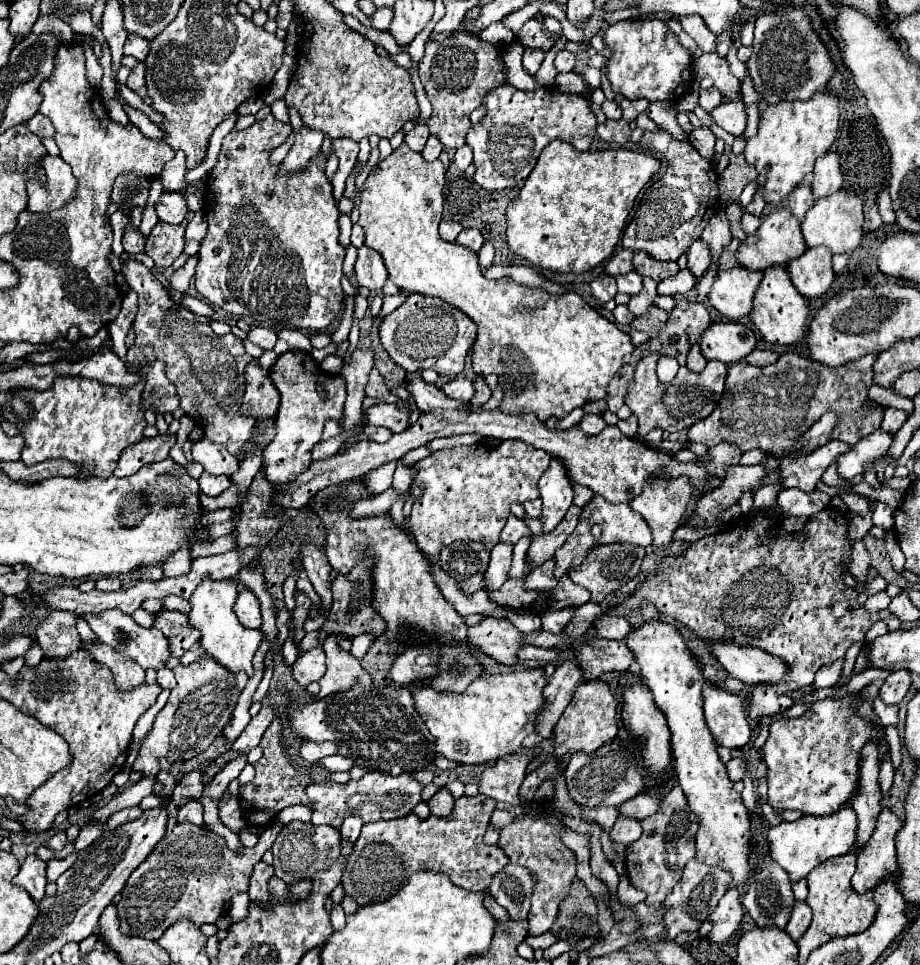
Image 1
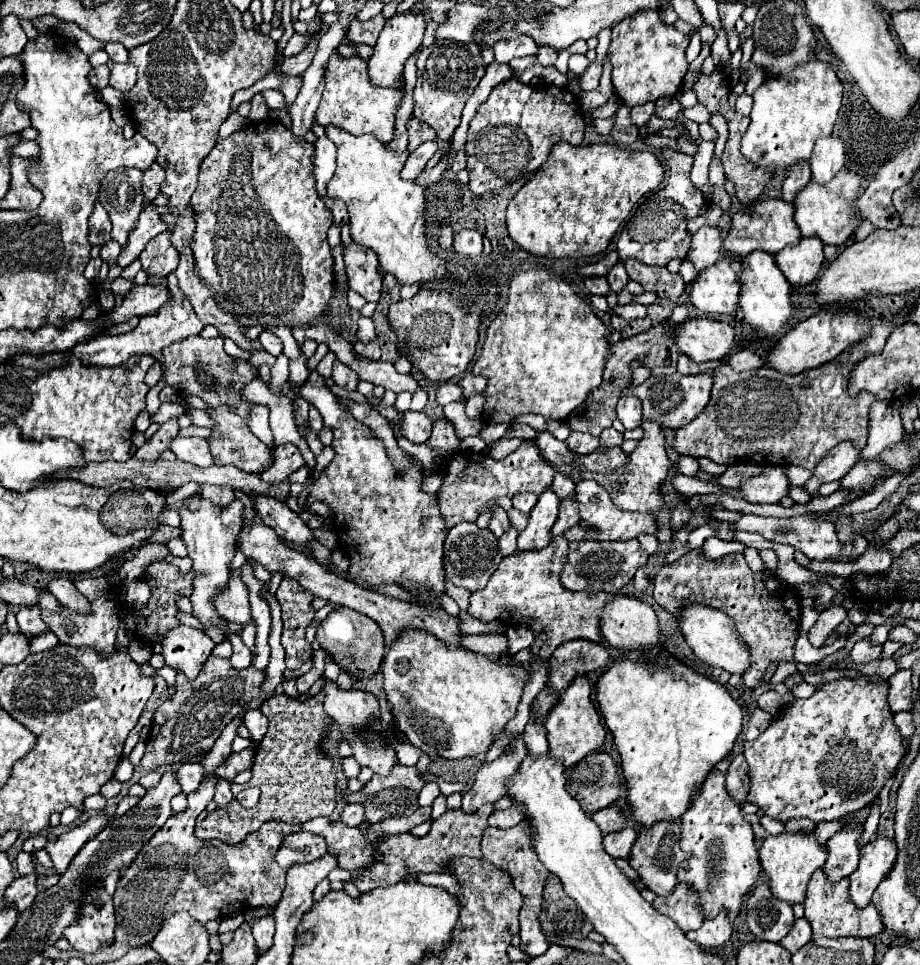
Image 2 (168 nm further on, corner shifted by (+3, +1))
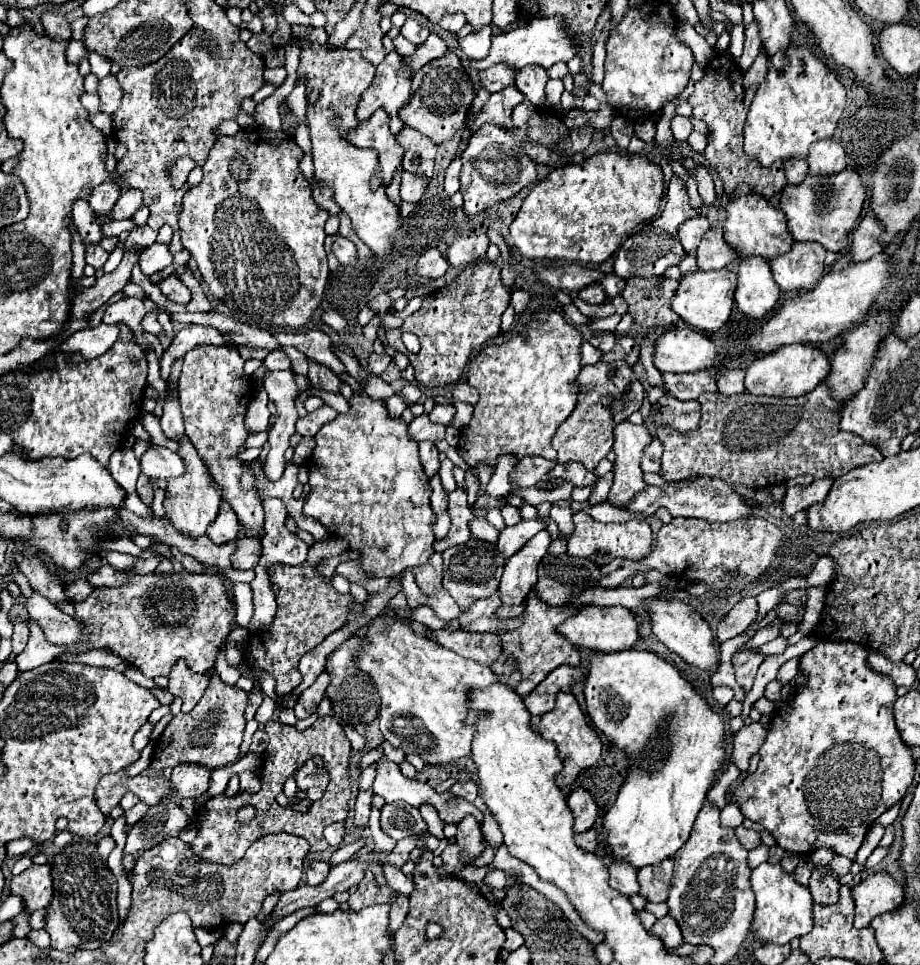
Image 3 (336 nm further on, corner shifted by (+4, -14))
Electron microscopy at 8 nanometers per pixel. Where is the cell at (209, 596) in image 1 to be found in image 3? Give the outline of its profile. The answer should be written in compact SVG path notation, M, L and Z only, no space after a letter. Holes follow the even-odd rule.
M186 437L180 439L178 455L184 459L186 473L182 477L174 477L168 481L166 499L164 499L166 517L170 519L170 523L174 527L178 527L178 531L186 531L186 535L190 535L192 539L198 539L198 537L206 535L206 529L210 527L210 523L214 523L222 499L220 499L220 493L208 483L208 467L196 453L190 439L186 439Z

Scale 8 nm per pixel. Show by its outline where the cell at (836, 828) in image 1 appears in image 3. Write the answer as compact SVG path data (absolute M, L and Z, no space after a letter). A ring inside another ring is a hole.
M762 863L752 871L750 877L752 889L756 893L756 911L754 911L754 921L752 921L752 933L756 941L760 943L790 943L794 937L802 937L812 931L812 895L806 885L800 885L794 877L794 873L788 873L782 869L780 863Z

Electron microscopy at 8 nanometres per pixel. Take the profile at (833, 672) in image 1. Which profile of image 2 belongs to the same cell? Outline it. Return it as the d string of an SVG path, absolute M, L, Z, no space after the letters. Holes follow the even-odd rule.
M863 638L859 640L853 650L851 650L851 660L855 664L863 664L863 662L871 662L871 660L879 660L883 652L883 644L873 644L871 638Z

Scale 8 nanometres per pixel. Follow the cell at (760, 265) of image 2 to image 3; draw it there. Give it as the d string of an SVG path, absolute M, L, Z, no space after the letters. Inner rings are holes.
M756 255L742 259L734 293L738 311L748 319L762 321L776 307L778 299L780 287L772 279L768 261Z

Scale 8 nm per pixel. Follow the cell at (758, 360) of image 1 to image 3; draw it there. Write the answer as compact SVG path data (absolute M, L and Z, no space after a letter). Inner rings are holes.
M742 369L726 371L726 373L718 379L718 391L724 393L724 395L734 395L734 393L746 391L746 387L744 387L744 371L742 371Z

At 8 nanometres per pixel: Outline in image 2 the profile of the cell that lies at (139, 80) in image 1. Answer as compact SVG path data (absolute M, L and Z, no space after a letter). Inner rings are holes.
M129 62L125 64L113 64L111 74L109 74L109 86L113 86L115 90L127 92L127 88L133 88L137 80L137 68Z

